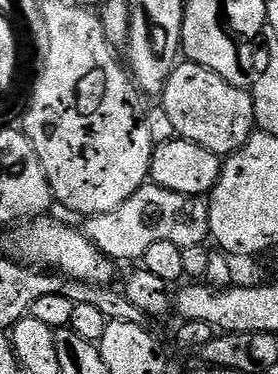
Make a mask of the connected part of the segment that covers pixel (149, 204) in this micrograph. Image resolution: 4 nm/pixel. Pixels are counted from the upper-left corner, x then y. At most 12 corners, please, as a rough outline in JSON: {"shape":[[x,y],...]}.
{"shape":[[145,185],[91,216],[85,237],[140,261],[158,241],[209,238],[207,198]]}

